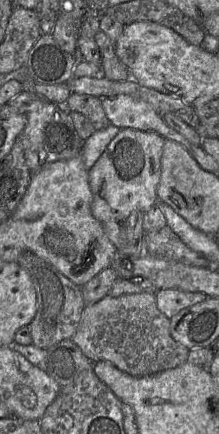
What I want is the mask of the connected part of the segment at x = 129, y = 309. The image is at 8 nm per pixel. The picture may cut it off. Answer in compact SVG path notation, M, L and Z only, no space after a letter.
M153 292L119 297L107 295L96 303L86 304L72 341L93 363L108 361L119 370L135 377L148 376L180 366L187 361L190 351L172 338L170 334L170 319L158 309L156 296Z

